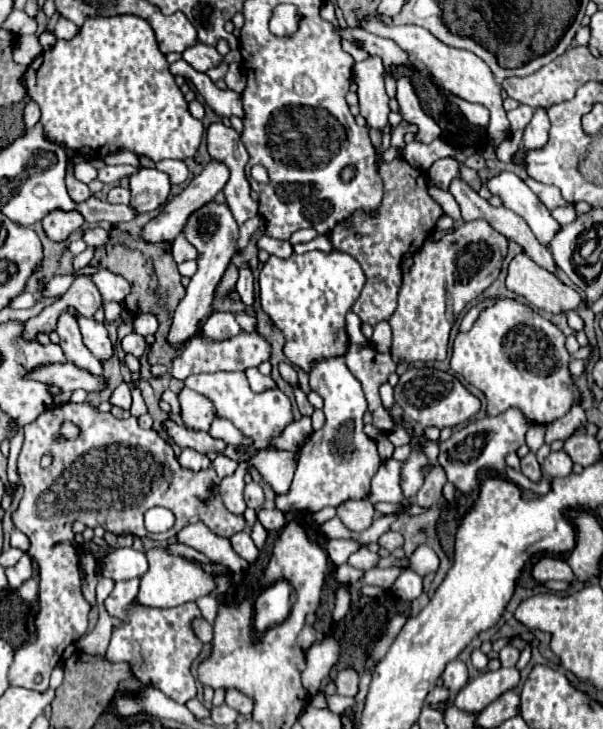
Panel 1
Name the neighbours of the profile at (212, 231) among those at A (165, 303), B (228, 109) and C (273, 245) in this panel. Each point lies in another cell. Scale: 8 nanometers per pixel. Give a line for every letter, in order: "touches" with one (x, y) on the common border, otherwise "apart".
A: touches (171, 323)
B: apart
C: apart

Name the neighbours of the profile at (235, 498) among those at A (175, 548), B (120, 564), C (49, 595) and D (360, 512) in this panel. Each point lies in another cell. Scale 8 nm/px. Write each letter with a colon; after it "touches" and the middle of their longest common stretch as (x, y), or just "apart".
A: apart
B: apart
C: touches (224, 504)
D: apart

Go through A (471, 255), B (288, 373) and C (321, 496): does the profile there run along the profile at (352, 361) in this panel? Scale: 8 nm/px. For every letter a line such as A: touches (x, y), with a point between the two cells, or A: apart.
A: touches (391, 359)
B: apart
C: touches (357, 380)

